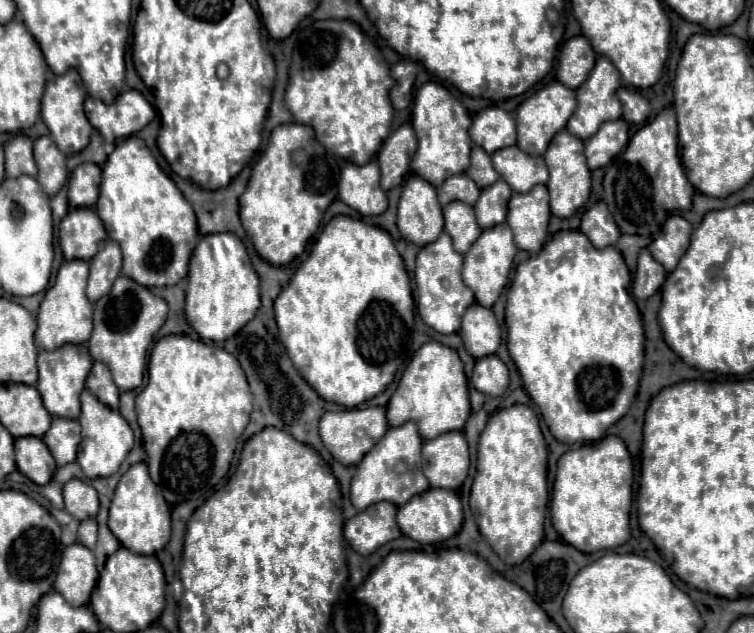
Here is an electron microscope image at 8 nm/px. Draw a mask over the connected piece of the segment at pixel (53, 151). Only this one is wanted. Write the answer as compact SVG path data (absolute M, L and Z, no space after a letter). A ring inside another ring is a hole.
M41 136L35 140L33 154L35 154L35 164L39 168L37 182L39 182L41 190L47 196L57 194L67 180L65 154L51 142L49 136Z

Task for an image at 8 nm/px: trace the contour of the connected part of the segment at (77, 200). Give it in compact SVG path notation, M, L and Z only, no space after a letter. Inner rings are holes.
M79 164L69 178L69 206L95 206L101 184L101 168L97 164Z

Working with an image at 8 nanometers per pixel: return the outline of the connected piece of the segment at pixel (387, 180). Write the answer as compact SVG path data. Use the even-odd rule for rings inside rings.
M411 124L399 126L381 146L377 162L381 166L381 186L391 190L403 182L403 176L409 172L411 154L415 154L417 138L411 130Z

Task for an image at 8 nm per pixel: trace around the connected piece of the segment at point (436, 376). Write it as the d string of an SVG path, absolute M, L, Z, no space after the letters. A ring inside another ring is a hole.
M441 342L423 344L407 364L397 390L387 404L389 426L401 426L413 420L419 426L423 440L437 438L447 430L463 430L469 416L469 390L463 362L457 352Z

